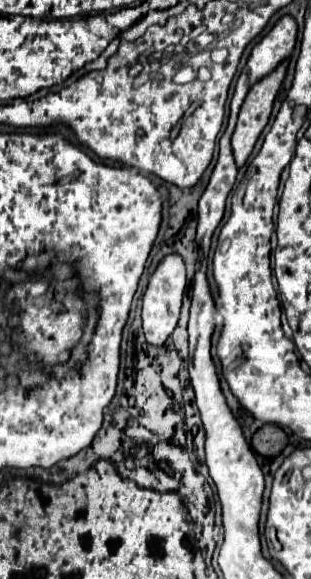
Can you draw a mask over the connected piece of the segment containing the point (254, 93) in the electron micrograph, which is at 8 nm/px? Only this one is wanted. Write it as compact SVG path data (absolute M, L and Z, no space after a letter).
M283 61L271 75L267 75L267 79L255 83L255 87L251 87L251 91L247 93L247 99L241 107L239 121L237 121L233 139L231 139L237 167L245 165L261 131L265 129L265 125L271 117L271 107L273 107L273 101L275 101L275 95L277 95L281 83L283 83L285 69L287 69L287 61Z

